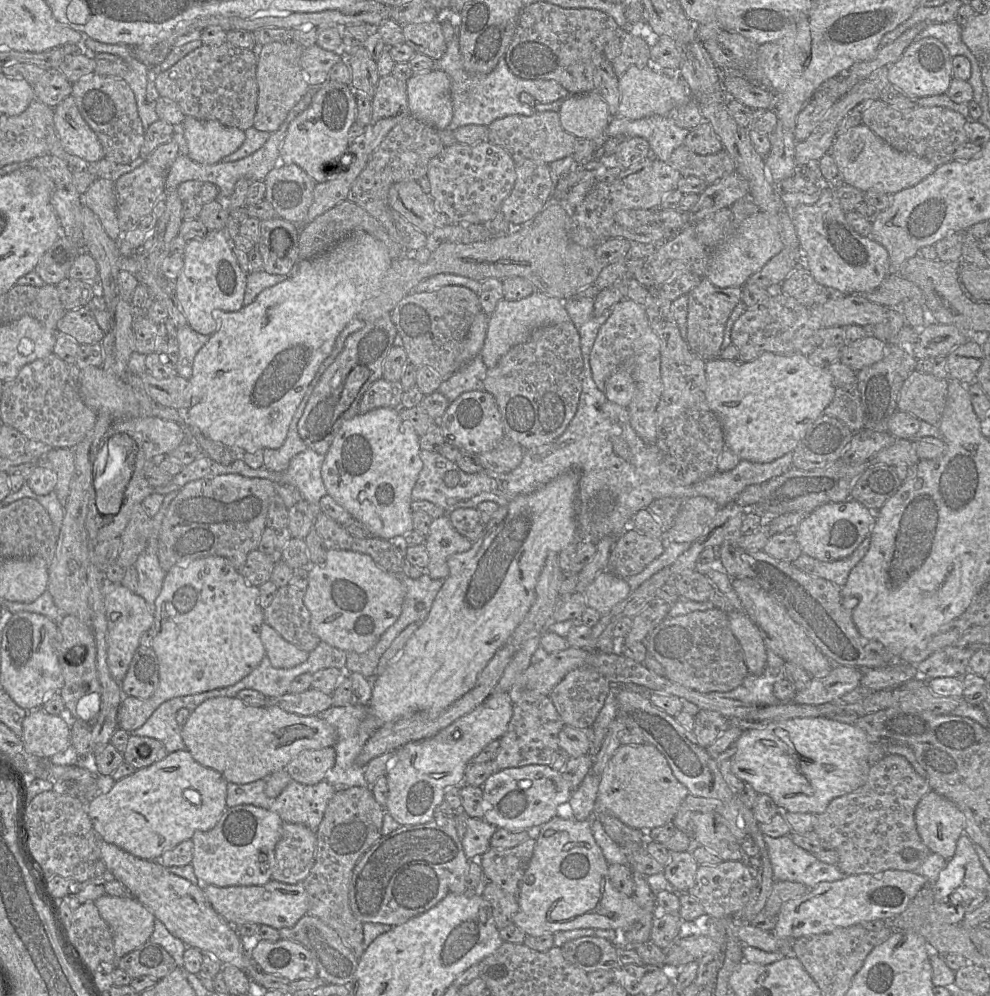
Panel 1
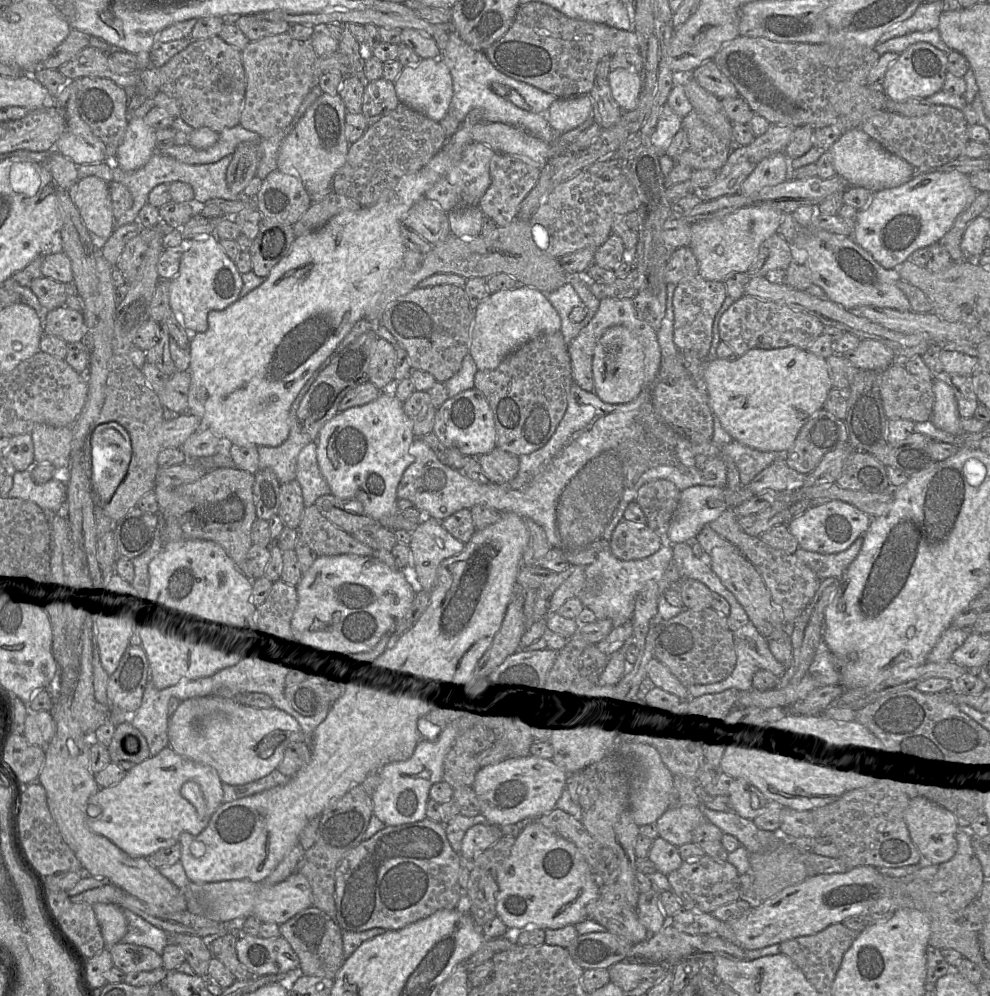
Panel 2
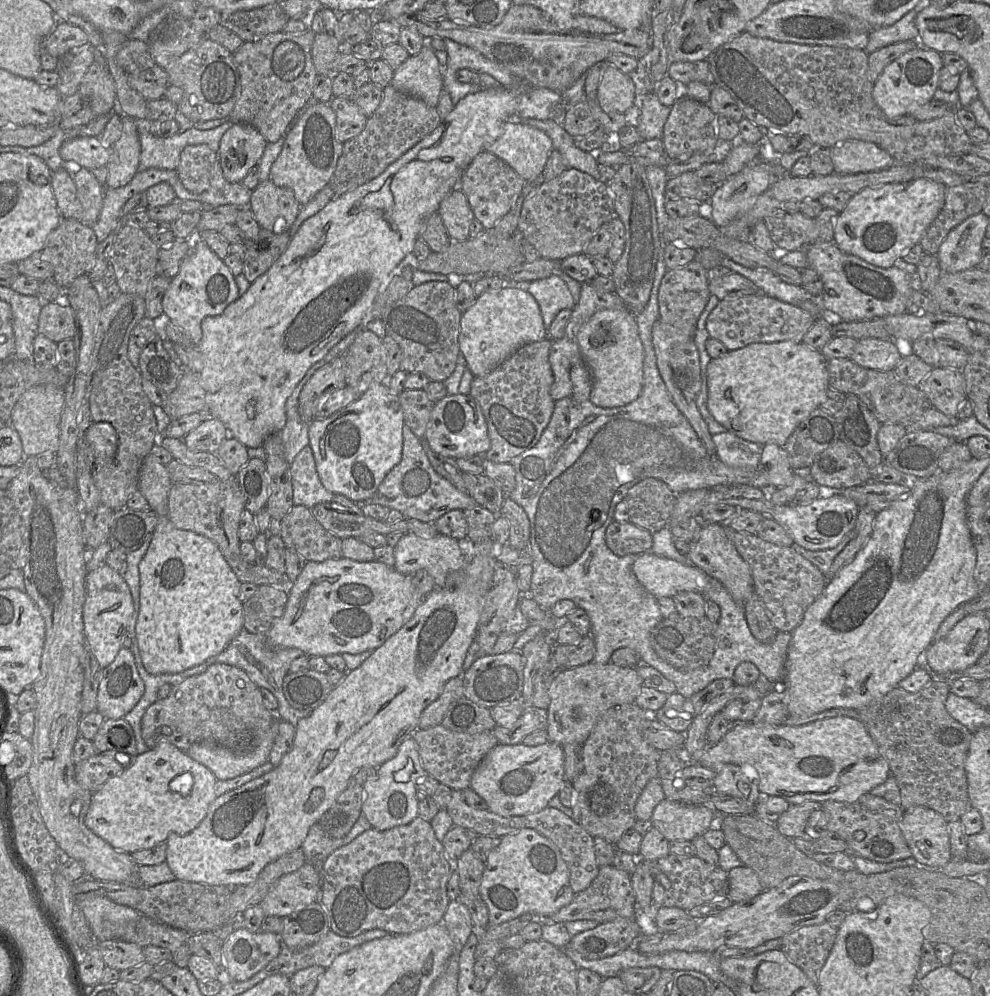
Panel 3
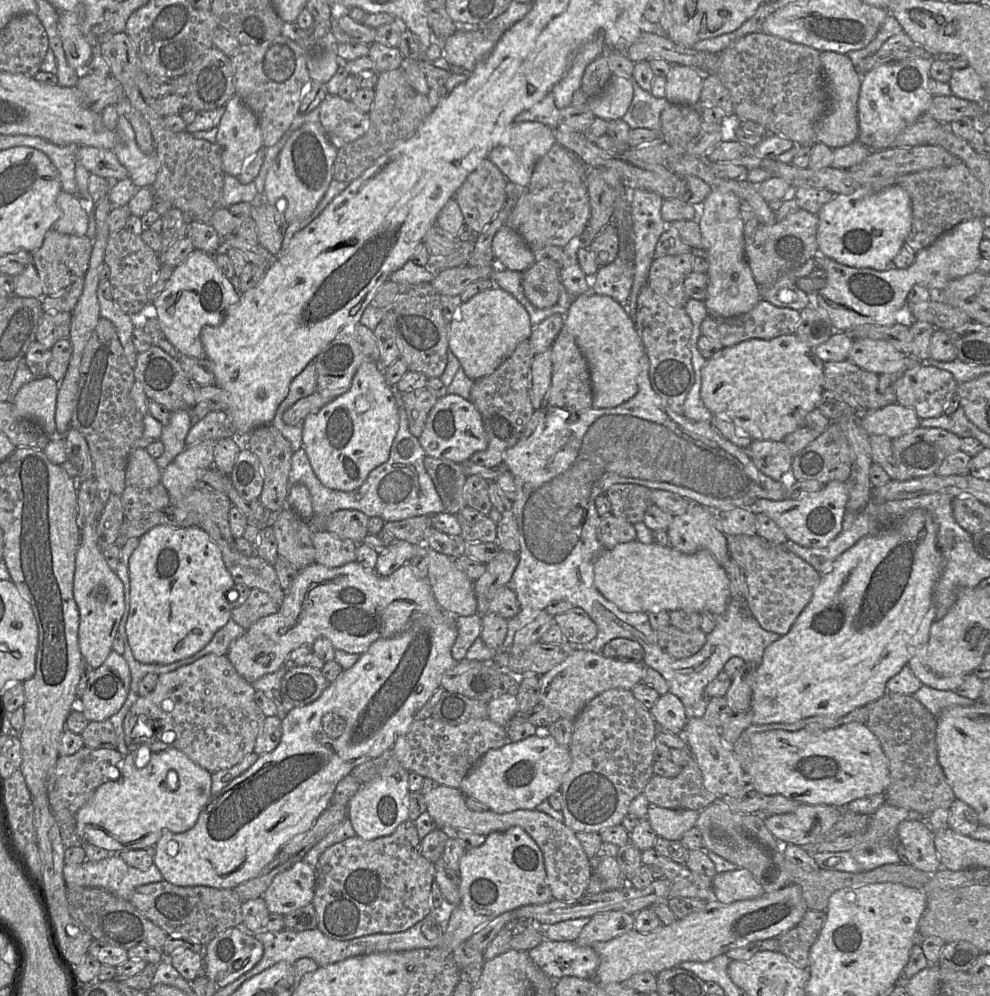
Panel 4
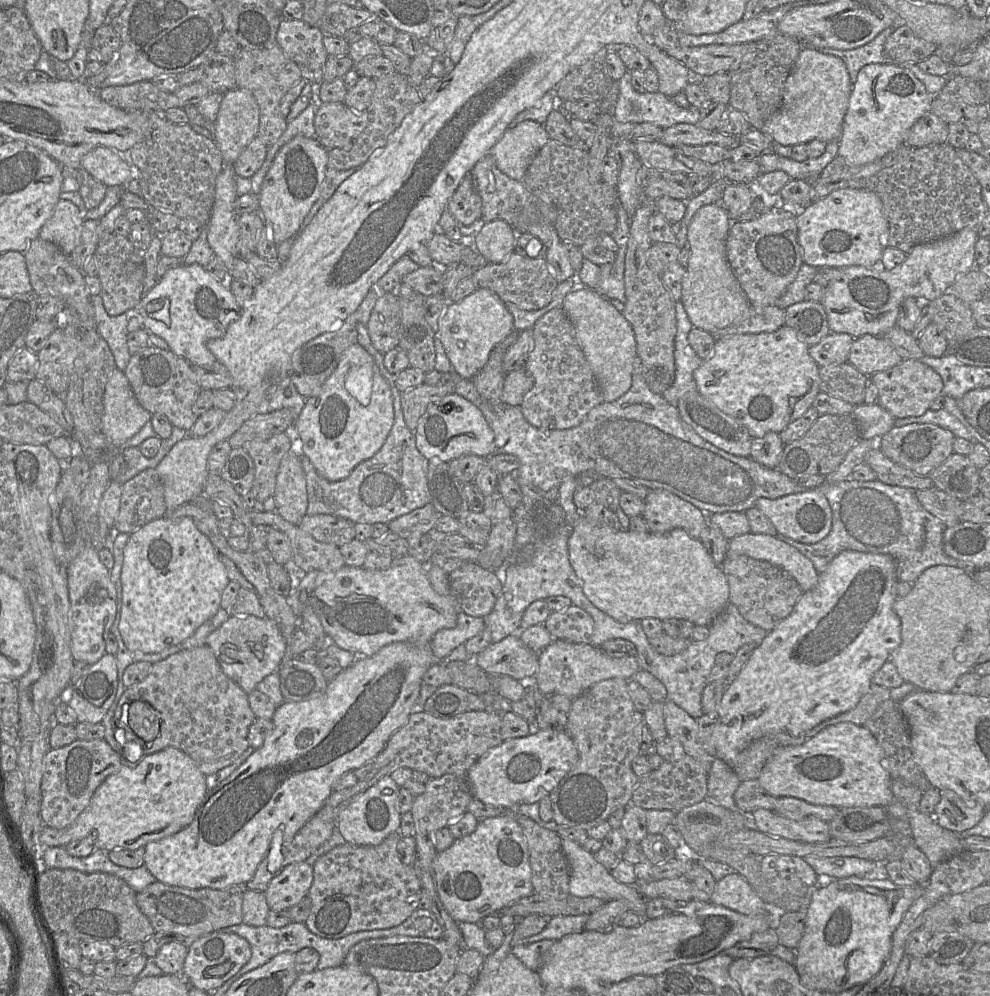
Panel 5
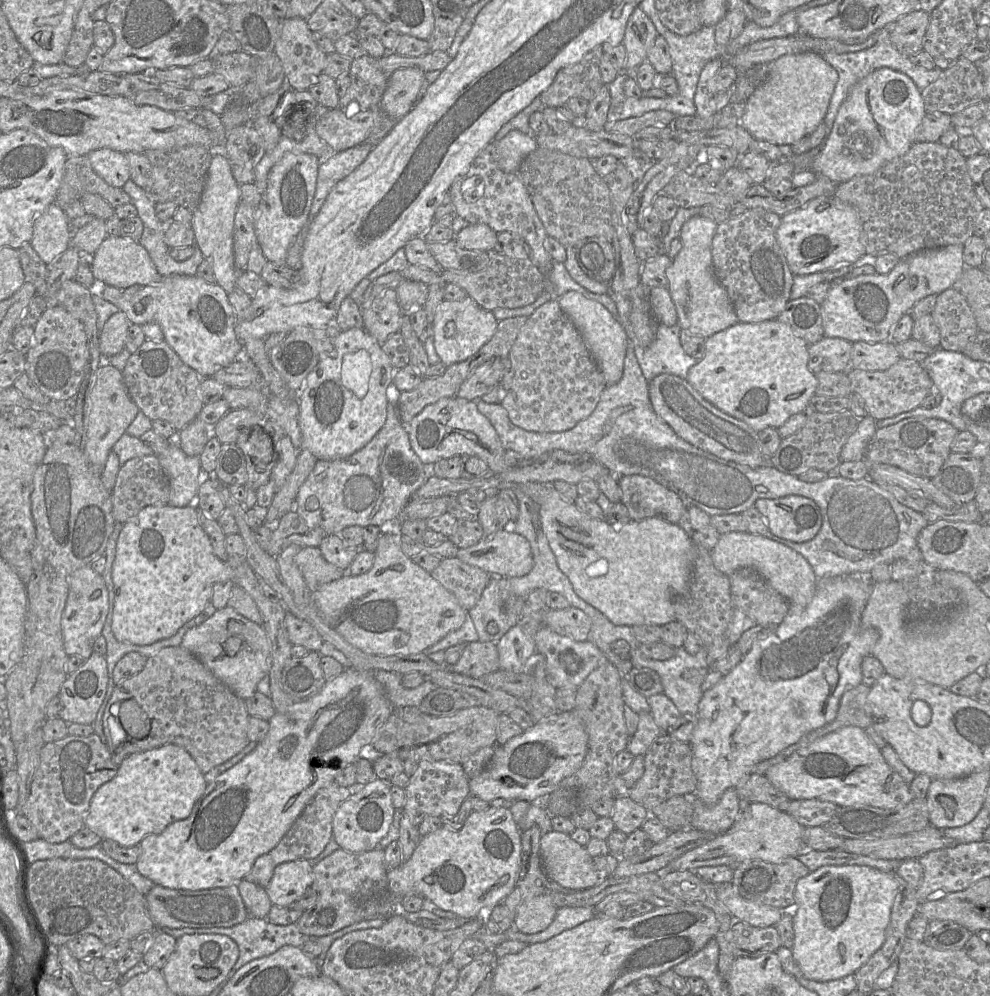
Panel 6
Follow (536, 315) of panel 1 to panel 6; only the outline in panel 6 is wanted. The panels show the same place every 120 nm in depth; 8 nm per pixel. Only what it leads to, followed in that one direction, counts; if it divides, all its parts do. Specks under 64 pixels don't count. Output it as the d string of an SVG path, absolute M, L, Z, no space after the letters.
M467 296L460 301L442 301L437 308L432 325L434 346L441 361L447 366L463 362L476 354L491 340L497 329L498 320L491 311L481 308Z

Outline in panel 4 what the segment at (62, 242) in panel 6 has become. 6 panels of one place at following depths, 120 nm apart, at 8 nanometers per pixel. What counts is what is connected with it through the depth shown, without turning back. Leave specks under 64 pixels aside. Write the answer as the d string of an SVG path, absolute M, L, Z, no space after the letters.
M61 191L57 197L61 215L52 229L63 234L84 236L88 228L87 207L74 194Z

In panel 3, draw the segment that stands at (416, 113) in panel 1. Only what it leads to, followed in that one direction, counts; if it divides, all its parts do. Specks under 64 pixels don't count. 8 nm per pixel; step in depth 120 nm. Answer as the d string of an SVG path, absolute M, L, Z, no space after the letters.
M425 38L420 52L407 58L394 71L391 85L435 108L443 90L444 69L429 45L430 39Z

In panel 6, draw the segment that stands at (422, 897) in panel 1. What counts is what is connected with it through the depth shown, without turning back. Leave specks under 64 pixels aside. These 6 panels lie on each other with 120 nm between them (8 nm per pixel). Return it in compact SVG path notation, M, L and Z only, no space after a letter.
M338 849L313 866L313 882L316 890L316 905L304 912L296 924L307 936L321 937L332 934L364 919L363 902L376 894L384 893L388 886L387 869L384 863L384 849L352 853Z

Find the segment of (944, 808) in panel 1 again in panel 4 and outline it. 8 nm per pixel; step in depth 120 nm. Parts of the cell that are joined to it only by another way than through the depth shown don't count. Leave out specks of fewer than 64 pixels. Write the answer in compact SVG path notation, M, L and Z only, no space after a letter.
M920 819L900 822L897 828L900 845L897 852L908 859L910 865L928 873L942 868L934 844L934 830L929 823Z

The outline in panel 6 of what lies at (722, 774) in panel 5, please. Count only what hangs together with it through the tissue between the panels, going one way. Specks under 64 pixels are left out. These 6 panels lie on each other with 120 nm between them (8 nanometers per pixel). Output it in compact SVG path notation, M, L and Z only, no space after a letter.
M735 787L726 789L713 805L705 805L694 793L684 797L693 805L694 809L691 827L714 835L728 830L740 814L743 806Z

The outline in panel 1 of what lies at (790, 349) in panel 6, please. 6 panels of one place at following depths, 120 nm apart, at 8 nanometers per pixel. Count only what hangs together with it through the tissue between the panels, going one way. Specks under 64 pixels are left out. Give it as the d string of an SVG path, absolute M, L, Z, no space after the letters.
M764 352L749 362L733 363L720 357L707 360L706 402L719 419L725 447L740 460L756 463L772 462L789 452L793 452L808 427L823 414L835 393L835 385L828 369L812 364L802 354L777 354Z

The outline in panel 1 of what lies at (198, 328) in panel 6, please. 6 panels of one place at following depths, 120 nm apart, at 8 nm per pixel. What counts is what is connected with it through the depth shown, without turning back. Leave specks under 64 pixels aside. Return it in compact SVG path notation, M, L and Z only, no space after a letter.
M225 230L209 231L205 237L187 241L183 254L183 268L174 281L174 291L187 324L197 333L211 336L218 328L218 321L214 317L215 311L234 312L244 307L244 295L247 285L245 273L232 250L231 240Z

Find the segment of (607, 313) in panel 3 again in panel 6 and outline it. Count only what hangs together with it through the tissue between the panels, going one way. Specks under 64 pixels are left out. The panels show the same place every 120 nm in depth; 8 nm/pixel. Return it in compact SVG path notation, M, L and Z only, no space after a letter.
M576 291L566 292L559 298L558 303L580 332L591 356L603 374L606 386L618 383L623 375L624 359L629 343L620 321L615 319L605 306Z

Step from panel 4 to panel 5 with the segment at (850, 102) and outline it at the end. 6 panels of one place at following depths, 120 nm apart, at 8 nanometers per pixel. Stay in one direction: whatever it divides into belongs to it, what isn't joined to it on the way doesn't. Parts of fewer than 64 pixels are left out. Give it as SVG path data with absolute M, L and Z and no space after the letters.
M803 47L784 86L782 103L760 130L774 144L795 146L818 139L839 140L852 91L847 67L840 58Z

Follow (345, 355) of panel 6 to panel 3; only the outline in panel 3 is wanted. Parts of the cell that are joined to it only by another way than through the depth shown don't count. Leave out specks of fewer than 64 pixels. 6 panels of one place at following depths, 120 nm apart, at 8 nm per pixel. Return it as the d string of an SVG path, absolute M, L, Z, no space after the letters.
M372 383L366 392L361 394L358 399L356 399L353 403L344 407L343 409L337 411L331 416L319 419L316 418L309 424L309 446L312 448L317 473L321 480L323 486L335 495L342 495L356 503L357 505L365 504L369 501L373 495L376 493L378 487L384 480L385 476L401 461L402 459L402 449L403 449L403 426L405 424L404 414L401 408L401 404L399 401L398 395L394 394L386 383Z

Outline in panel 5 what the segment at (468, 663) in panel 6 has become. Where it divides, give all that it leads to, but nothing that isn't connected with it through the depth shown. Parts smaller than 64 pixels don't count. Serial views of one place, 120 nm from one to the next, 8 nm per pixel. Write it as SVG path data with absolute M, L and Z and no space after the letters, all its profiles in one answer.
M518 634L490 644L477 655L472 655L472 659L486 673L509 675L524 688L536 682L539 652L527 647Z

